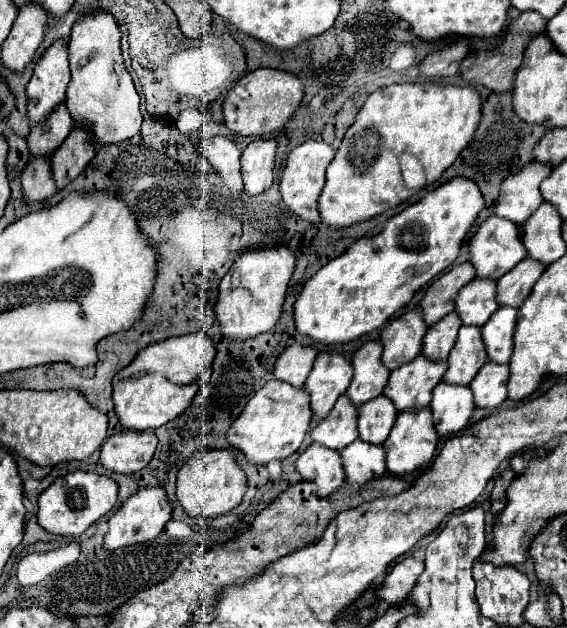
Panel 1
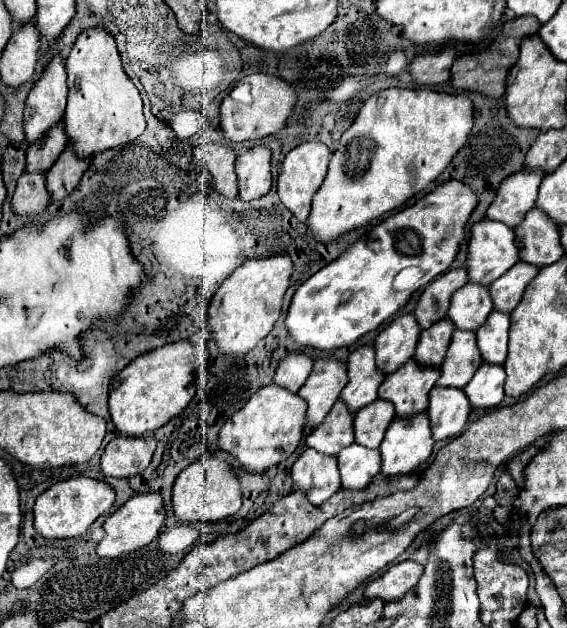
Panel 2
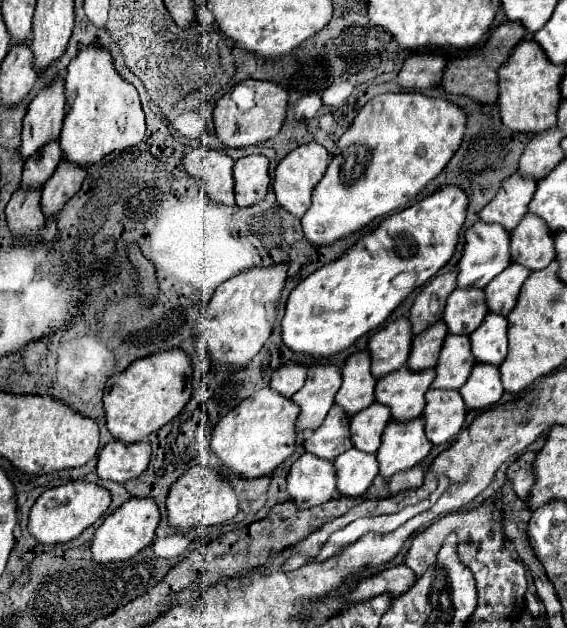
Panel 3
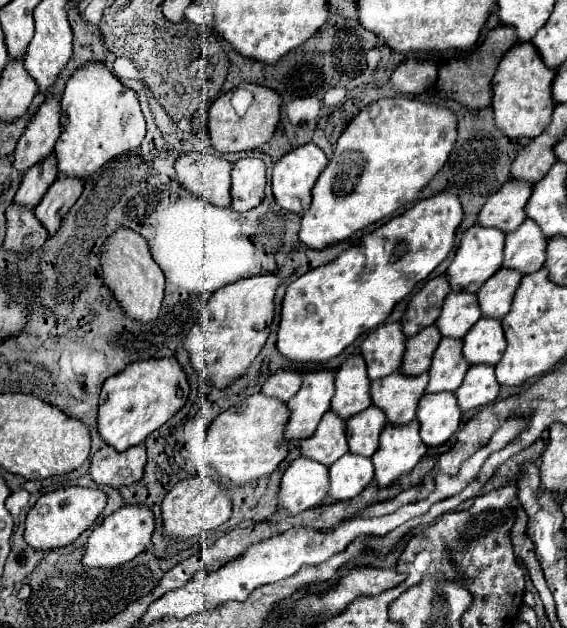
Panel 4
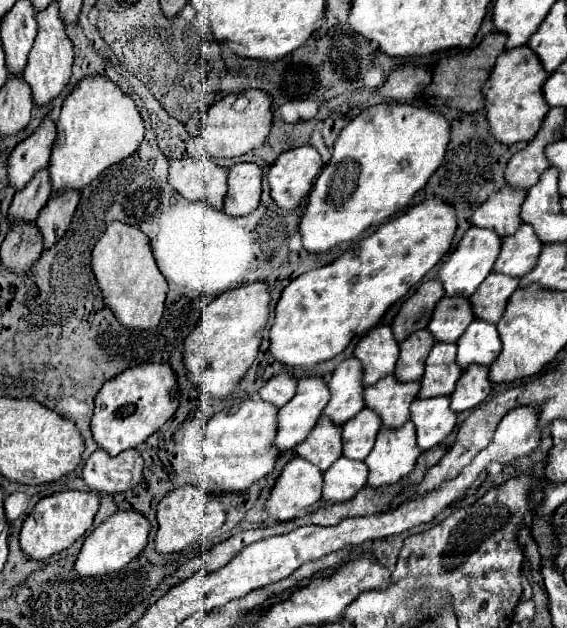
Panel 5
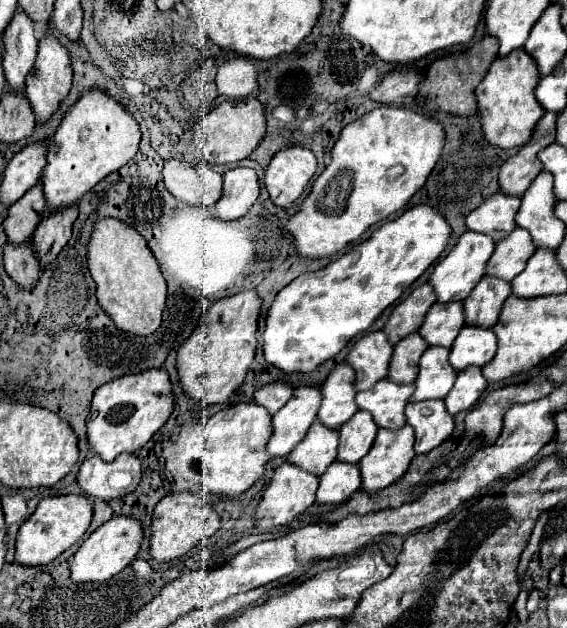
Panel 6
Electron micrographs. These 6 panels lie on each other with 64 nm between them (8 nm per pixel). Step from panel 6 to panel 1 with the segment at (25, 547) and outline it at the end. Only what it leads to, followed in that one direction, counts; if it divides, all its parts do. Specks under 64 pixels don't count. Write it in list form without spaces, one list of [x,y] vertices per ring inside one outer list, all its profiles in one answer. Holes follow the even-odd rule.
[[[72,472],[64,478],[58,478],[38,496],[38,524],[50,534],[80,536],[90,524],[114,508],[116,494],[118,486],[112,478],[96,472]]]

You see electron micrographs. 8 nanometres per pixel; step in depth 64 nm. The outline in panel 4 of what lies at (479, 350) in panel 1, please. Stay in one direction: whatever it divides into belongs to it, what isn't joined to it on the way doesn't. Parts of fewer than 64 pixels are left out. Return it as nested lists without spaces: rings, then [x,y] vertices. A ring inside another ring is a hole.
[[[442,338],[432,356],[432,364],[428,370],[428,386],[424,392],[454,392],[462,384],[468,368],[468,362],[462,358],[462,340]]]

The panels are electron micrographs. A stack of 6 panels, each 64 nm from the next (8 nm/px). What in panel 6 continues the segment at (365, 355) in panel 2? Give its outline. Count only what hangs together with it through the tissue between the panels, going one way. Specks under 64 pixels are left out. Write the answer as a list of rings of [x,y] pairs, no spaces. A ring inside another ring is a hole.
[[[344,362],[338,364],[324,380],[320,394],[322,404],[316,420],[332,430],[340,430],[340,426],[358,410],[354,402],[354,370]]]

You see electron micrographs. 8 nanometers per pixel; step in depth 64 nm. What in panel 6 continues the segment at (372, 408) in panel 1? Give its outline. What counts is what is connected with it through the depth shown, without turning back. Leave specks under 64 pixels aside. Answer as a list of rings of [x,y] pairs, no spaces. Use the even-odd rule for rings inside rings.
[[[356,412],[344,428],[340,428],[340,446],[338,446],[338,462],[358,464],[360,458],[366,456],[370,450],[374,438],[376,438],[378,426],[374,424],[372,416],[368,412]]]

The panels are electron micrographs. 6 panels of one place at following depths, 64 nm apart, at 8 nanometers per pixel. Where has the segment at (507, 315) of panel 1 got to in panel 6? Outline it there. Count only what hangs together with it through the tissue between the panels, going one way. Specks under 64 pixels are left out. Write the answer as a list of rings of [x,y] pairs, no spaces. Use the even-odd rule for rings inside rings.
[[[464,326],[450,348],[448,362],[454,370],[464,370],[468,366],[484,366],[496,354],[496,336],[492,330],[482,330],[476,326]]]

